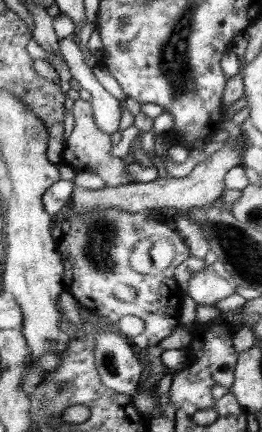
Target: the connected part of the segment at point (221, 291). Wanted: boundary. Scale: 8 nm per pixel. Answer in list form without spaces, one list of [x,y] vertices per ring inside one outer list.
[[[206,266],[200,272],[193,274],[185,294],[191,296],[198,305],[215,306],[219,300],[234,292],[236,292],[235,285],[231,280],[226,281],[211,267]]]

